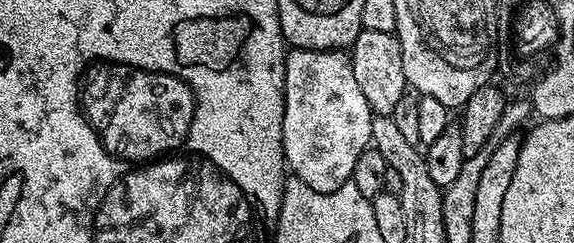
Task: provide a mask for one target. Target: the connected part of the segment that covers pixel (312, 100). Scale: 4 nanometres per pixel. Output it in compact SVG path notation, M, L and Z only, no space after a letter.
M291 50L286 57L284 77L284 129L282 130L282 152L287 168L293 178L304 181L320 193L332 193L340 185L351 182L353 169L360 155L371 146L370 134L374 115L368 105L368 97L356 81L354 66L349 54L340 51Z

